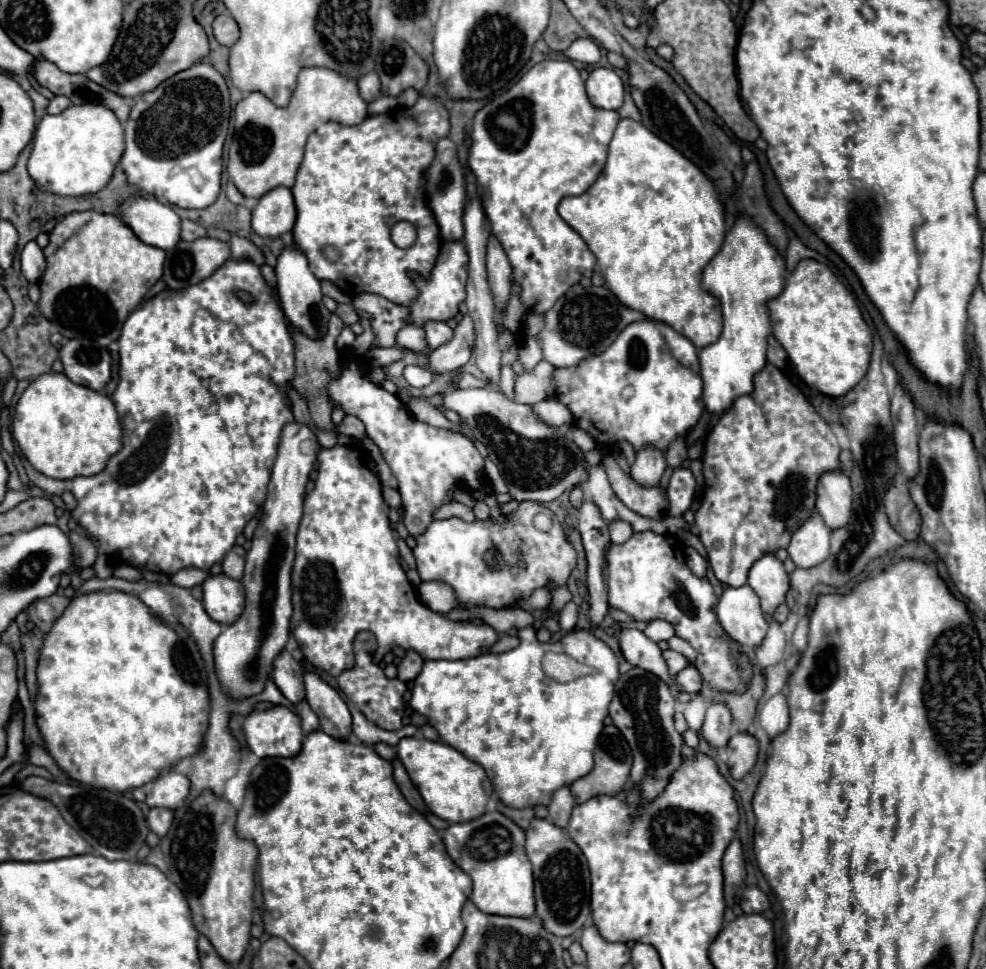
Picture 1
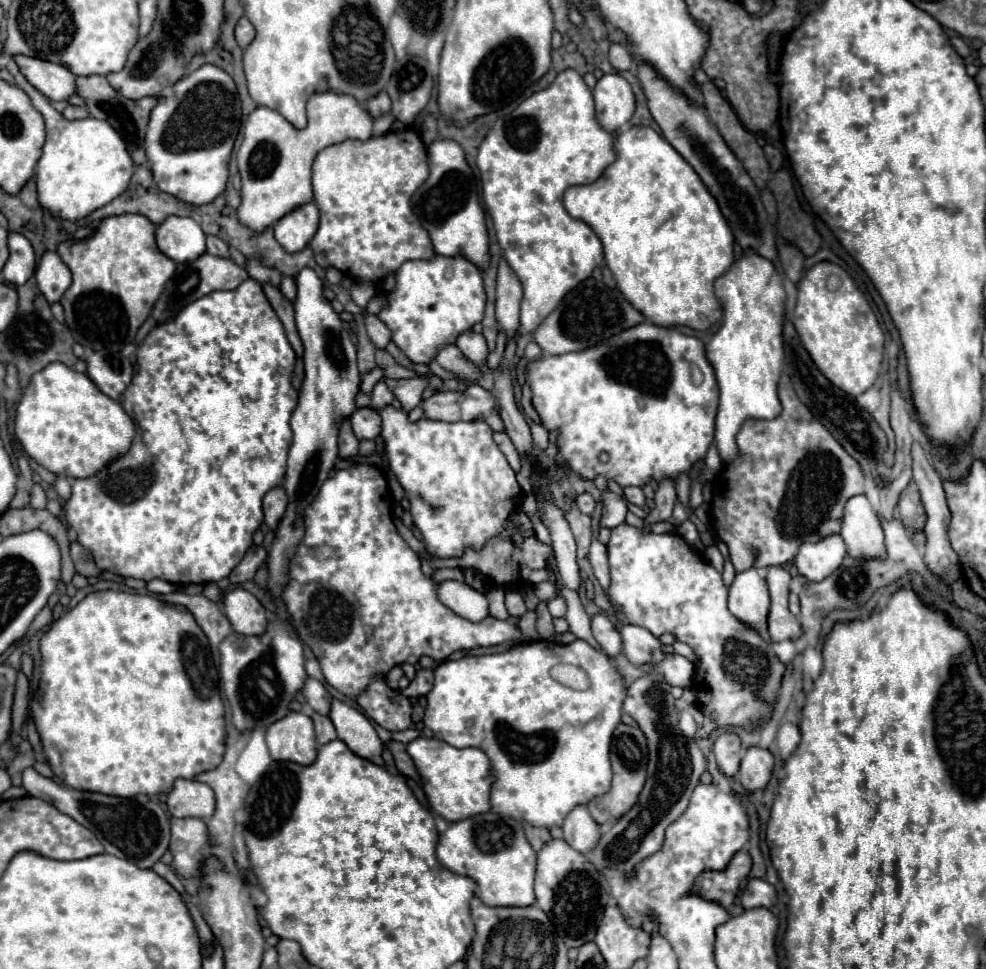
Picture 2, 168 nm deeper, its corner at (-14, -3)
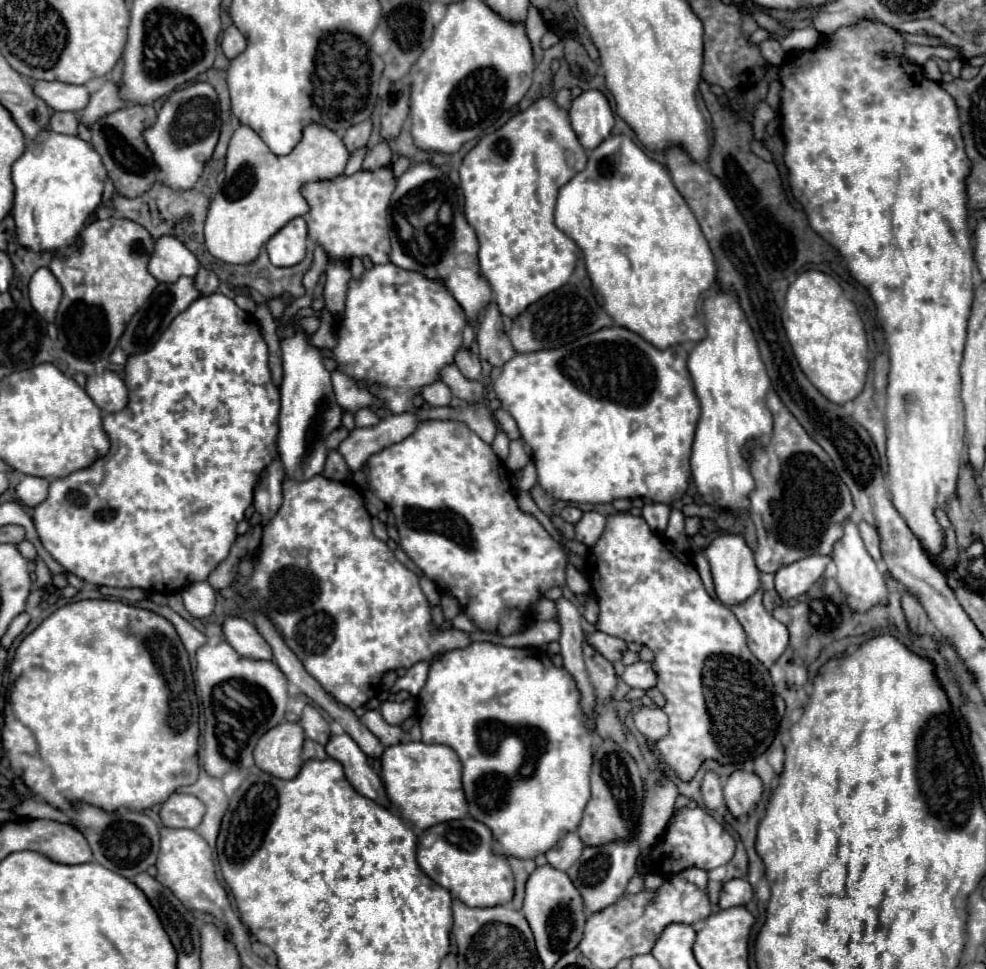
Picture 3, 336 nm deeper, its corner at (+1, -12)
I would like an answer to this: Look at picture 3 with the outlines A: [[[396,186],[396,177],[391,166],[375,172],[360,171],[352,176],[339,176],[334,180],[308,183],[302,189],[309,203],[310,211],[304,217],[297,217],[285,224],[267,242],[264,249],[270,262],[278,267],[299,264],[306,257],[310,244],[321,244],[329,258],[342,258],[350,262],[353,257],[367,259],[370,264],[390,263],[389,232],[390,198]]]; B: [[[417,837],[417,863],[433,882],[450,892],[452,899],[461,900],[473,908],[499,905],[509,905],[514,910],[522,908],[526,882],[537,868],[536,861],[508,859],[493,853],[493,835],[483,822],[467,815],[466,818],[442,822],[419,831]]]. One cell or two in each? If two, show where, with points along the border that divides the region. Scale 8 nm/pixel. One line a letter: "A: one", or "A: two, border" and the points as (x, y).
A: two, border (304, 216), (307, 230), (309, 244)
B: two, border (508, 859), (514, 880), (514, 892), (509, 904)

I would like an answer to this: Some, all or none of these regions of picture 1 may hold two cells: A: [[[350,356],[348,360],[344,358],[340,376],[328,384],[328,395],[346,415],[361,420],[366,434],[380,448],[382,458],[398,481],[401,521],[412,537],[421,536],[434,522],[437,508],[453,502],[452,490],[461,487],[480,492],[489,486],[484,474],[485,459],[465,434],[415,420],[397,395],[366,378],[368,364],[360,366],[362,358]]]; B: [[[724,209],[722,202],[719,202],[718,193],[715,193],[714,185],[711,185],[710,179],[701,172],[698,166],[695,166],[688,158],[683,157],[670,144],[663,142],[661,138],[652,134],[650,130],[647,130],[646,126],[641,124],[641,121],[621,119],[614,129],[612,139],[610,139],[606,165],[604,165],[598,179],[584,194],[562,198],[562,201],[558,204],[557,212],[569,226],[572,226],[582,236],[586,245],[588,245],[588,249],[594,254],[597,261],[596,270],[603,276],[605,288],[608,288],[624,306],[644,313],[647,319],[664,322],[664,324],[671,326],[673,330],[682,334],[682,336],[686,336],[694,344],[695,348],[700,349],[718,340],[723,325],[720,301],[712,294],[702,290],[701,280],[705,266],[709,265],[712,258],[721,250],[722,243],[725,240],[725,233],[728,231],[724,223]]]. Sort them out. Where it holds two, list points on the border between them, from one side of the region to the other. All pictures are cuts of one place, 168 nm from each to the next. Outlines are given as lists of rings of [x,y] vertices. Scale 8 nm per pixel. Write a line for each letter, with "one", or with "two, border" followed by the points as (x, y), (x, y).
A: one
B: one

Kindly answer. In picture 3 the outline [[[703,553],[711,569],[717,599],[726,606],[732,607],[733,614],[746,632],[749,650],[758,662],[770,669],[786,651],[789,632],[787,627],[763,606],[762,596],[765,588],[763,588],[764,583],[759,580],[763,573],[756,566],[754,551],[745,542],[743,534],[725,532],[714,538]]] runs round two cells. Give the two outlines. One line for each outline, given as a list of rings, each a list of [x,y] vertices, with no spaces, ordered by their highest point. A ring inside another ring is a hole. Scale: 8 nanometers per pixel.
[[[725,532],[714,538],[703,553],[708,560],[708,567],[711,569],[716,597],[726,606],[734,607],[734,605],[743,603],[764,586],[764,583],[759,580],[763,573],[758,570],[754,551],[745,542],[743,534]]]
[[[760,587],[743,603],[734,605],[732,612],[746,632],[749,650],[765,668],[770,669],[785,652],[789,632],[781,621],[765,610],[762,596],[765,588]]]

